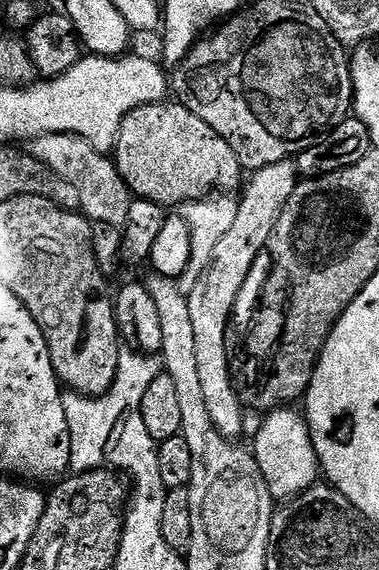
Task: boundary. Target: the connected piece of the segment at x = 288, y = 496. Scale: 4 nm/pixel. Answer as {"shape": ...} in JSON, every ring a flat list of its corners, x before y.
{"shape":[[280,407,270,410,255,437,253,452,261,473,276,502,286,503,311,488,320,480,319,460,313,447,311,432,307,426,307,418,295,407]]}

